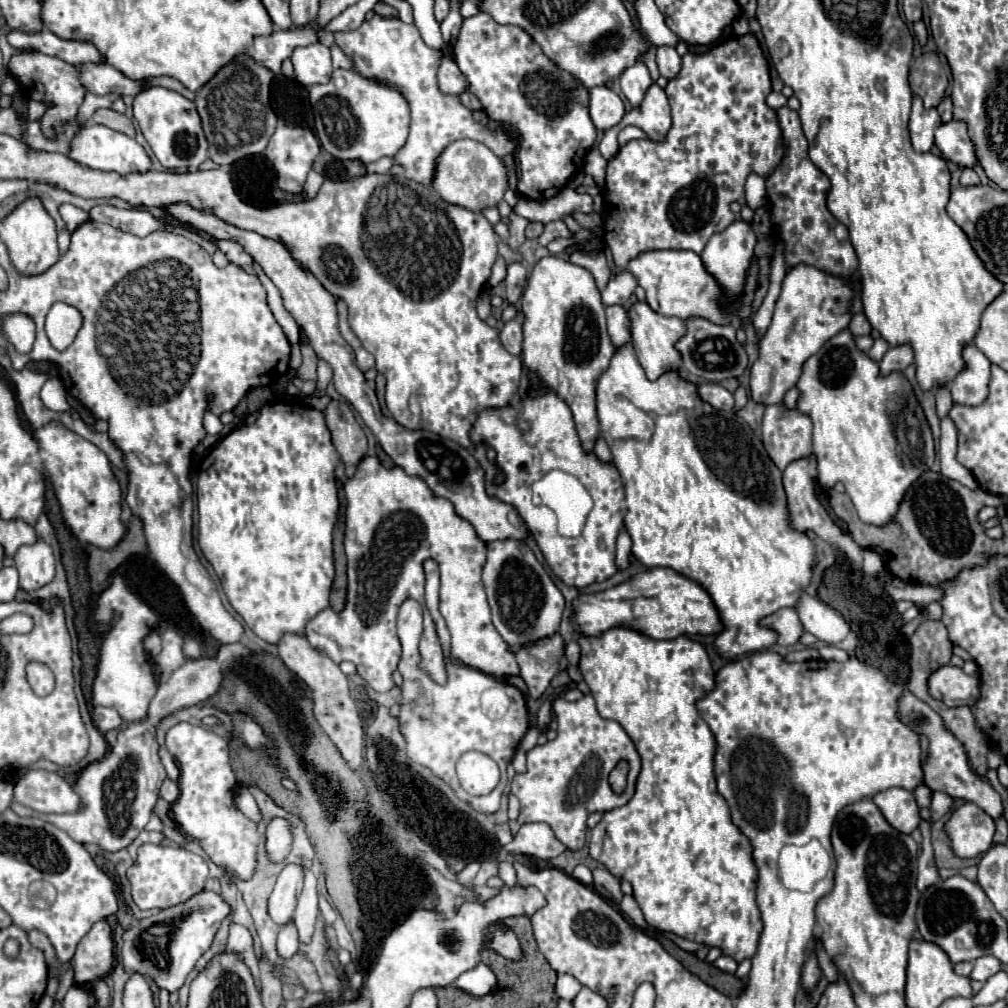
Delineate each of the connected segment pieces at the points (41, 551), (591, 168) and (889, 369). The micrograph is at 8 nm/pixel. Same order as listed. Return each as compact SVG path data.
M39 539L33 545L23 545L15 553L15 567L19 571L19 587L27 593L33 593L55 577L55 557L53 549Z
M593 147L593 149L589 151L589 155L585 157L583 171L589 173L589 175L595 179L595 183L597 183L597 187L599 187L601 191L603 191L603 187L605 187L605 167L607 167L607 161L601 157L599 149Z
M901 345L901 347L891 347L885 357L879 363L881 375L889 375L889 373L901 373L905 371L909 365L913 363L913 351L909 349L909 345Z

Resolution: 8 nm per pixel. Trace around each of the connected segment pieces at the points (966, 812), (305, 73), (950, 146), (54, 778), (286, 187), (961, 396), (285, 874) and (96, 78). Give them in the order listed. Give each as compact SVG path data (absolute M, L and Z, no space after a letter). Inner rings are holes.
M975 803L959 805L945 823L951 851L961 857L977 857L993 845L995 821Z
M321 43L297 47L291 55L291 61L295 67L295 79L301 81L301 85L305 85L305 87L325 83L325 81L329 81L329 77L333 73L329 47L325 47Z
M949 121L935 131L935 145L943 159L953 161L961 167L979 165L973 141L967 135L967 125L963 121Z
M29 769L19 777L13 787L13 801L37 813L73 813L81 809L71 785L47 769Z
M281 123L267 145L265 157L277 171L277 185L285 193L301 193L319 151L319 139L309 129Z
M975 345L965 347L963 359L967 367L949 383L951 397L959 405L981 405L989 395L991 363Z
M287 865L275 883L269 897L269 917L277 925L287 925L293 919L297 897L303 887L303 865Z
M89 63L89 65L79 65L79 81L85 87L85 91L93 95L137 95L143 91L145 81L131 81L127 79L121 71L113 69L107 63Z

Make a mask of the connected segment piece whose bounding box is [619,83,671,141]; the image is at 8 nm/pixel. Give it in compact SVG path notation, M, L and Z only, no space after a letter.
M653 83L645 93L643 103L637 109L631 109L619 125L637 125L647 133L651 141L663 141L671 127L671 111L665 91Z

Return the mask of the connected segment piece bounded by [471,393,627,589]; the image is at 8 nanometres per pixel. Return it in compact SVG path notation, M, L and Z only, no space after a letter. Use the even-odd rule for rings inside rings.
M545 393L533 399L527 395L525 399L517 399L509 407L483 411L471 431L471 439L477 443L473 455L477 457L479 465L485 469L489 495L513 505L519 511L521 519L529 527L539 549L543 551L547 565L565 585L583 589L591 583L607 581L617 573L615 541L625 525L625 513L627 513L625 491L619 471L613 465L601 463L593 453L583 451L571 411L555 393ZM483 443L495 449L497 453L495 463L487 459ZM553 469L575 475L593 497L595 507L587 517L587 525L581 537L575 539L561 537L557 527L557 515L549 507L537 507L531 503L531 485ZM497 473L505 475L501 483L495 481Z

